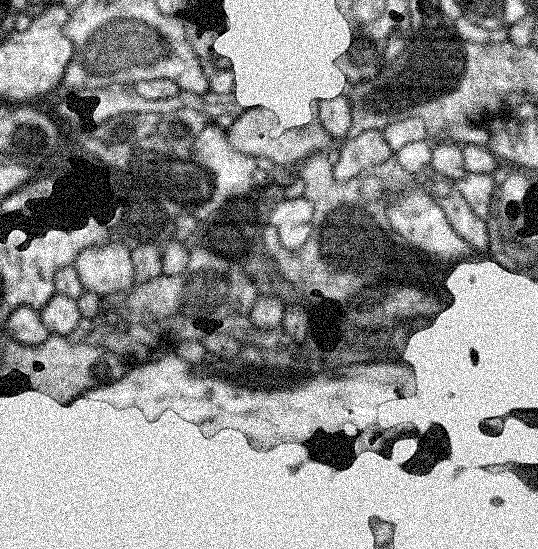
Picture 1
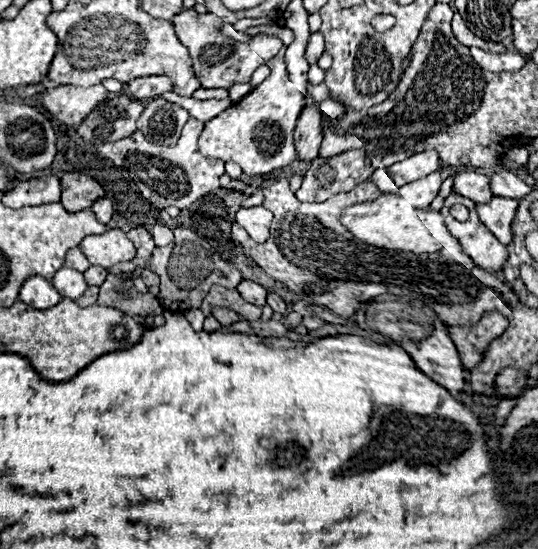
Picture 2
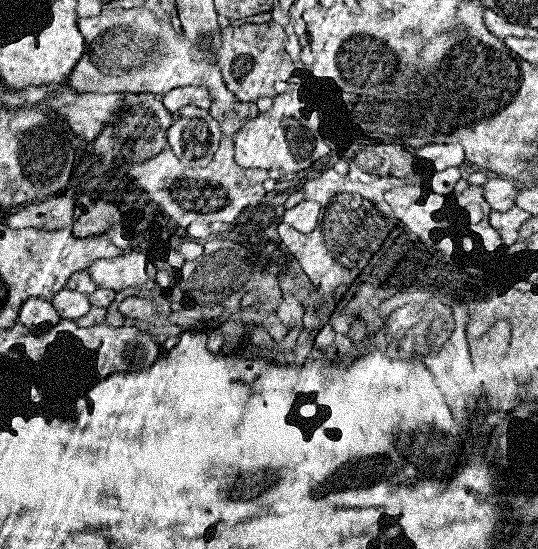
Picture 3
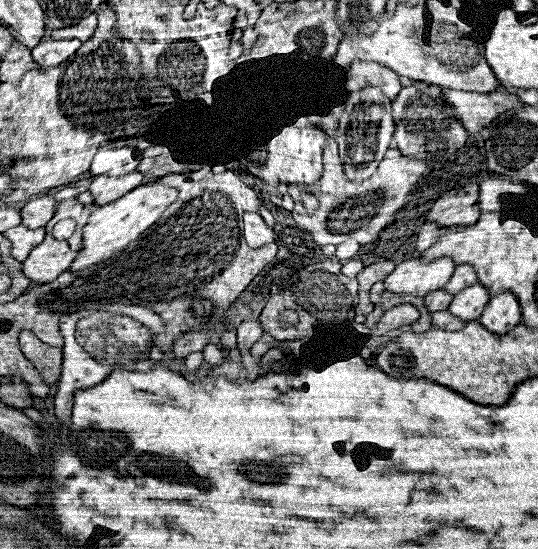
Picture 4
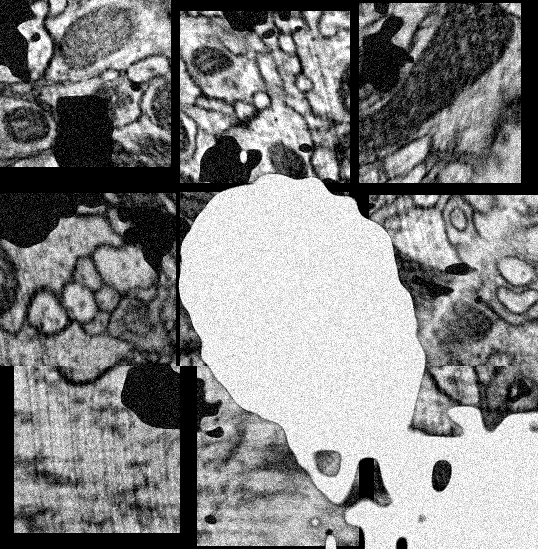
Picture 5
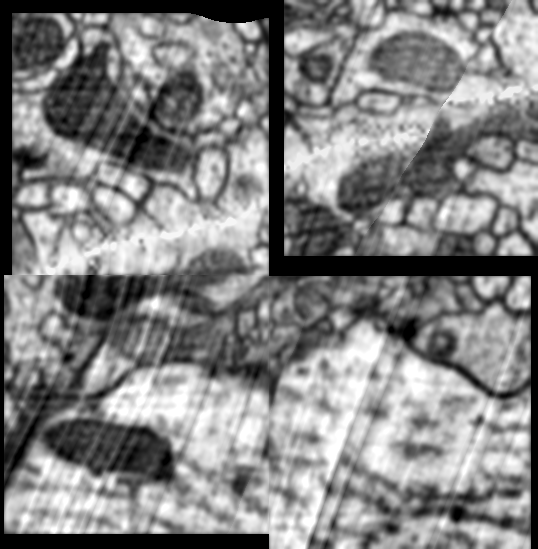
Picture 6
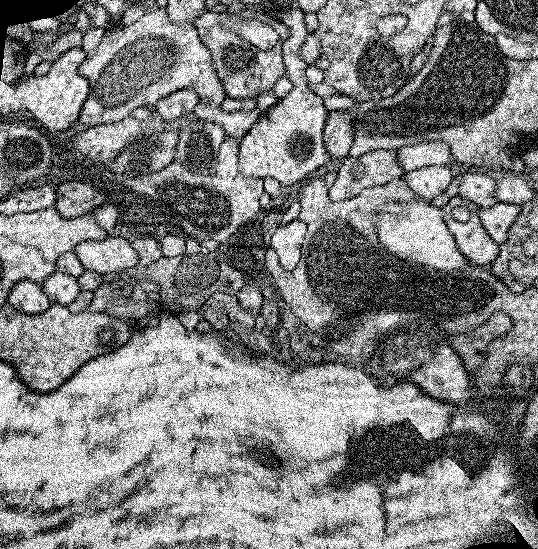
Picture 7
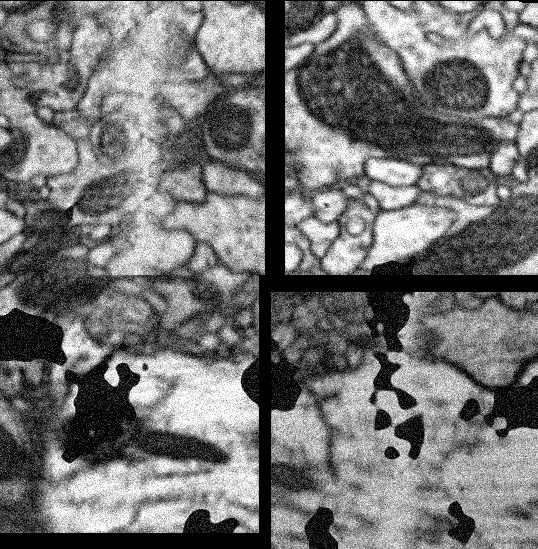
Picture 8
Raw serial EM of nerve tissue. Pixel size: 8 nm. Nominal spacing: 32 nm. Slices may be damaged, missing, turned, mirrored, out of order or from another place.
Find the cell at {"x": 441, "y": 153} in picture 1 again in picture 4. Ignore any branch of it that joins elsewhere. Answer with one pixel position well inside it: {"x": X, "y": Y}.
{"x": 37, "y": 213}

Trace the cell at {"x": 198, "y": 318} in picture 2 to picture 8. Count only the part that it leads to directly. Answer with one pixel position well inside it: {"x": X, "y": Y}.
{"x": 354, "y": 355}

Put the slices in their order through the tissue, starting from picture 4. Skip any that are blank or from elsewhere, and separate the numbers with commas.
4, 3, 8, 5, 2, 7, 6, 1

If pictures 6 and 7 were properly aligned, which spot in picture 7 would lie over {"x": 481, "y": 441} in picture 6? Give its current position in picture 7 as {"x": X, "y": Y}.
{"x": 52, "y": 447}

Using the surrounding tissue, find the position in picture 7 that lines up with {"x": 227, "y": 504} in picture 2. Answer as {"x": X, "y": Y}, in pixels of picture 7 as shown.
{"x": 198, "y": 485}

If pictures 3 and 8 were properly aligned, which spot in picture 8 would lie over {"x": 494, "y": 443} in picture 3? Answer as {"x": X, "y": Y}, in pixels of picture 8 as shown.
{"x": 32, "y": 428}

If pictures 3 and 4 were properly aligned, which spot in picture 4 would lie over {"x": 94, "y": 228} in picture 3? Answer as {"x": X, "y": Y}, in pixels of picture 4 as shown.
{"x": 456, "y": 217}

